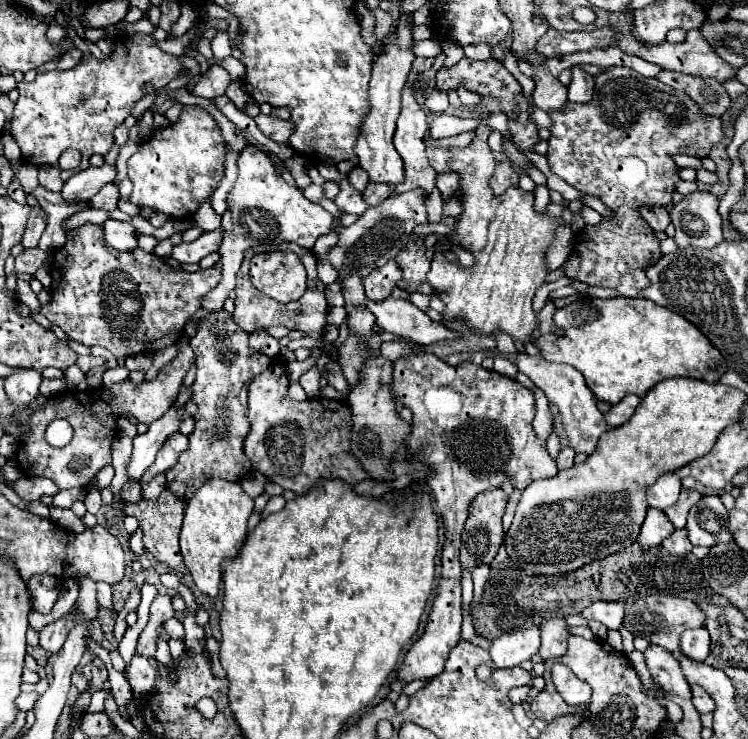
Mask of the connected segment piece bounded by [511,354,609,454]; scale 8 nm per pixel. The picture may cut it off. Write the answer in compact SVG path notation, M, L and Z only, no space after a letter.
M517 354L511 360L517 364L519 372L527 374L535 382L535 386L545 392L547 400L559 408L559 420L561 420L561 426L567 436L567 446L573 448L575 452L593 454L597 450L599 436L609 430L609 424L605 422L601 410L597 408L597 400L595 400L593 392L589 390L589 386L585 384L585 378L581 376L581 372L577 372L571 366L547 362L541 356L537 358L537 356L529 356L529 354Z

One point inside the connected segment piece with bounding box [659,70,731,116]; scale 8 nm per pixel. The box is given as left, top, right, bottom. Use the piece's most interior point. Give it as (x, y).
(710, 95)

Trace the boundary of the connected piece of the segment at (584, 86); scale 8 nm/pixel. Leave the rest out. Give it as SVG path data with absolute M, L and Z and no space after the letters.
M571 66L573 80L569 84L569 100L571 102L589 102L589 96L593 96L593 84L595 78L587 74L581 66Z

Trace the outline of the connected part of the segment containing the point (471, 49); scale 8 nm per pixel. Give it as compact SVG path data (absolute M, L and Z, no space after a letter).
M477 44L477 46L465 46L465 56L469 60L487 60L491 56L491 46L489 44Z

